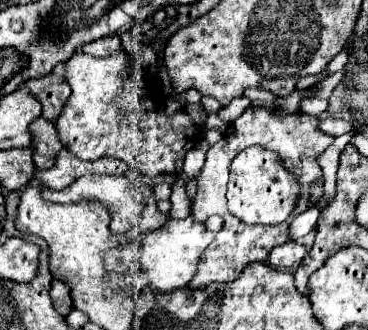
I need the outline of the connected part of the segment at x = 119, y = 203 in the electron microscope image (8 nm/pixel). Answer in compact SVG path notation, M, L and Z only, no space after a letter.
M86 175L86 177L80 177L76 180L70 187L64 187L60 191L42 187L42 197L47 201L61 204L74 203L74 201L82 201L82 199L102 201L102 203L106 203L106 207L112 213L112 223L110 223L112 231L114 233L124 233L136 223L136 219L138 219L138 215L142 213L142 207L144 207L144 203L136 201L128 193L128 187L130 187L130 179L124 177L124 175Z

